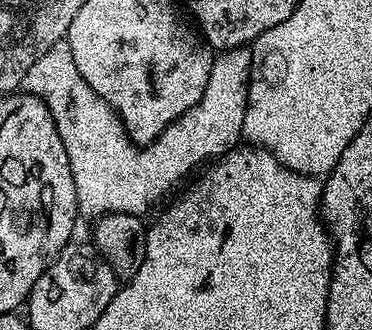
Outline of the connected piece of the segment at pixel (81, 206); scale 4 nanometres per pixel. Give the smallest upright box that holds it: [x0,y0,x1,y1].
[23,40,252,218]

